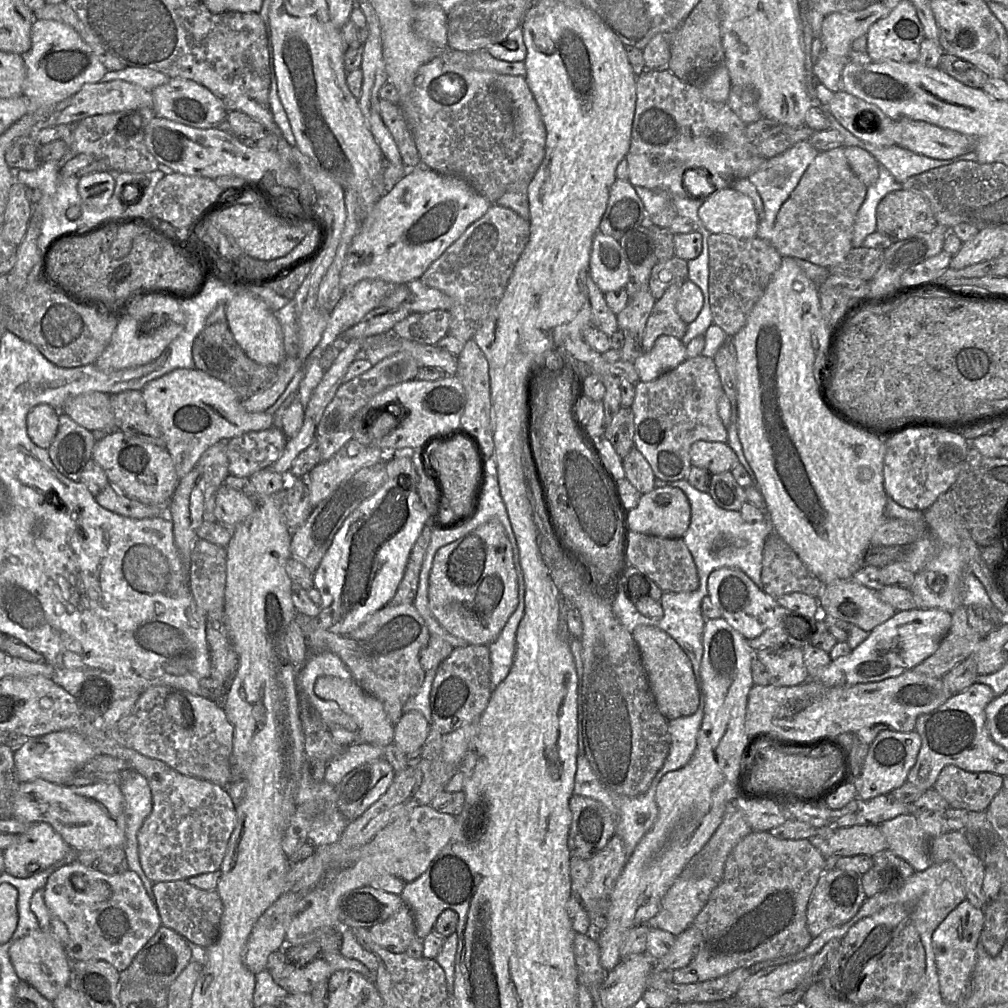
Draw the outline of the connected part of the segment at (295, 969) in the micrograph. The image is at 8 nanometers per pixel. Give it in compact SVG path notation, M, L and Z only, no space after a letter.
M280 951L271 953L265 970L289 993L309 994L318 981L326 979L328 984L336 971L354 971L375 979L375 974L364 964L342 956L324 955L304 966L297 966L290 961L282 962L279 956Z

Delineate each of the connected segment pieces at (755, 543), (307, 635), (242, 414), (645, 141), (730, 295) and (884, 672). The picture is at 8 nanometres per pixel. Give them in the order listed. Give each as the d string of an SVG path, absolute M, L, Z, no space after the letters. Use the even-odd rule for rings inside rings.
M655 478L655 488L676 487L681 489L689 500L691 506L691 527L697 525L699 531L703 531L703 536L720 536L726 537L723 540L716 540L712 547L713 556L718 559L718 568L731 567L743 571L756 585L762 589L762 553L764 541L772 532L773 526L765 513L765 518L762 521L749 523L745 521L740 512L726 510L718 506L711 495L706 492L701 492L693 487L687 480L663 481Z
M292 585L292 601L296 608L296 622L302 630L307 648L312 653L337 655L355 682L383 703L394 727L404 713L404 705L417 694L425 676L420 664L420 652L428 645L430 633L414 603L391 602L370 616L372 620L362 627L348 634L337 634L320 625L316 619L320 607L310 600L306 590Z
M178 368L148 382L141 389L146 410L160 427L178 476L176 488L181 489L184 477L198 464L203 453L219 441L229 441L251 431L261 431L273 427L273 416L267 412L250 413L242 405L242 400L226 383L199 371L196 368Z
M668 69L646 70L636 79L635 114L626 155L628 181L634 187L663 193L672 201L686 199L690 196L683 187L684 173L688 169L703 168L709 172L717 190L731 188L736 180L749 178L766 162L766 158L757 153L747 138L746 126L727 103L708 99L697 85L681 81Z
M711 233L708 238L709 302L713 324L728 336L745 325L755 303L781 265L782 257L770 241L761 237L740 239L723 233Z
M941 609L899 611L891 619L871 630L868 637L848 655L833 659L808 680L825 686L845 686L879 682L913 669L938 649L950 629L952 613Z

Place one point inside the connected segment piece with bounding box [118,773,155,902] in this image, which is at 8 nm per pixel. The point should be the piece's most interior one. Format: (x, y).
(137, 792)

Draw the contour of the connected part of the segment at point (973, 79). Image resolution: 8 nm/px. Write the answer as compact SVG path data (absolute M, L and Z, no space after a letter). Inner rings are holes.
M945 52L940 56L939 67L956 81L974 89L982 89L990 79L979 66Z

